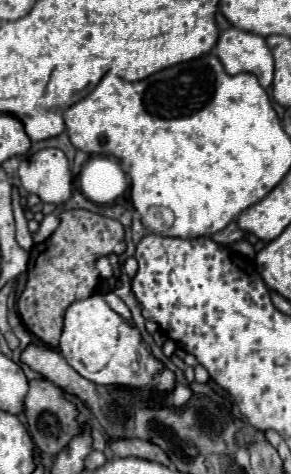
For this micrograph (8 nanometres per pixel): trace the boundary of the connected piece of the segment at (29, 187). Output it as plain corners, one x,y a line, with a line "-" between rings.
41,149
29,157
25,157
19,165
19,181
27,193
35,193
43,203
65,203
71,197
71,171
67,157
61,149

